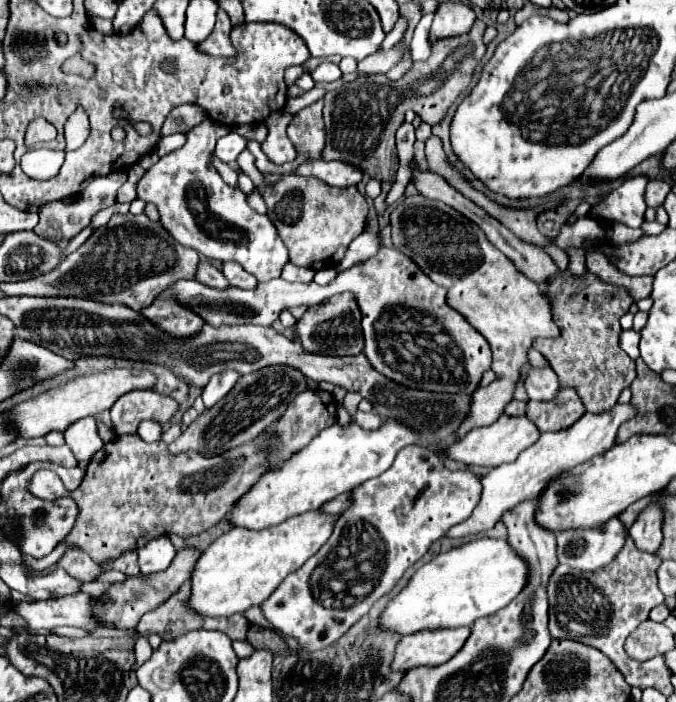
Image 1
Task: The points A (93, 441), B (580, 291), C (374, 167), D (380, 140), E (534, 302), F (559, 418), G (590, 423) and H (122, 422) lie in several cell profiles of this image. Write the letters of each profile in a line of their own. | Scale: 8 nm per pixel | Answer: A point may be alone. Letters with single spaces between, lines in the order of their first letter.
A
B
C D
E
F
G
H

